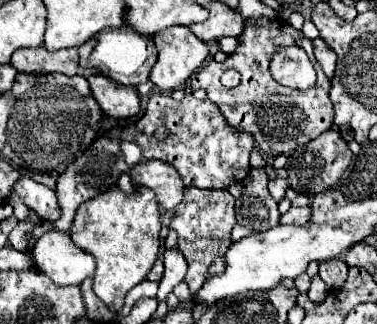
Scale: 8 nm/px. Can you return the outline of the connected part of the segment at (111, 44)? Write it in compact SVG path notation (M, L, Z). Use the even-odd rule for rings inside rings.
M125 28L101 30L89 38L79 48L79 66L81 68L99 68L103 76L123 86L139 86L149 80L149 72L157 62L157 50L151 38L141 38L141 34Z

